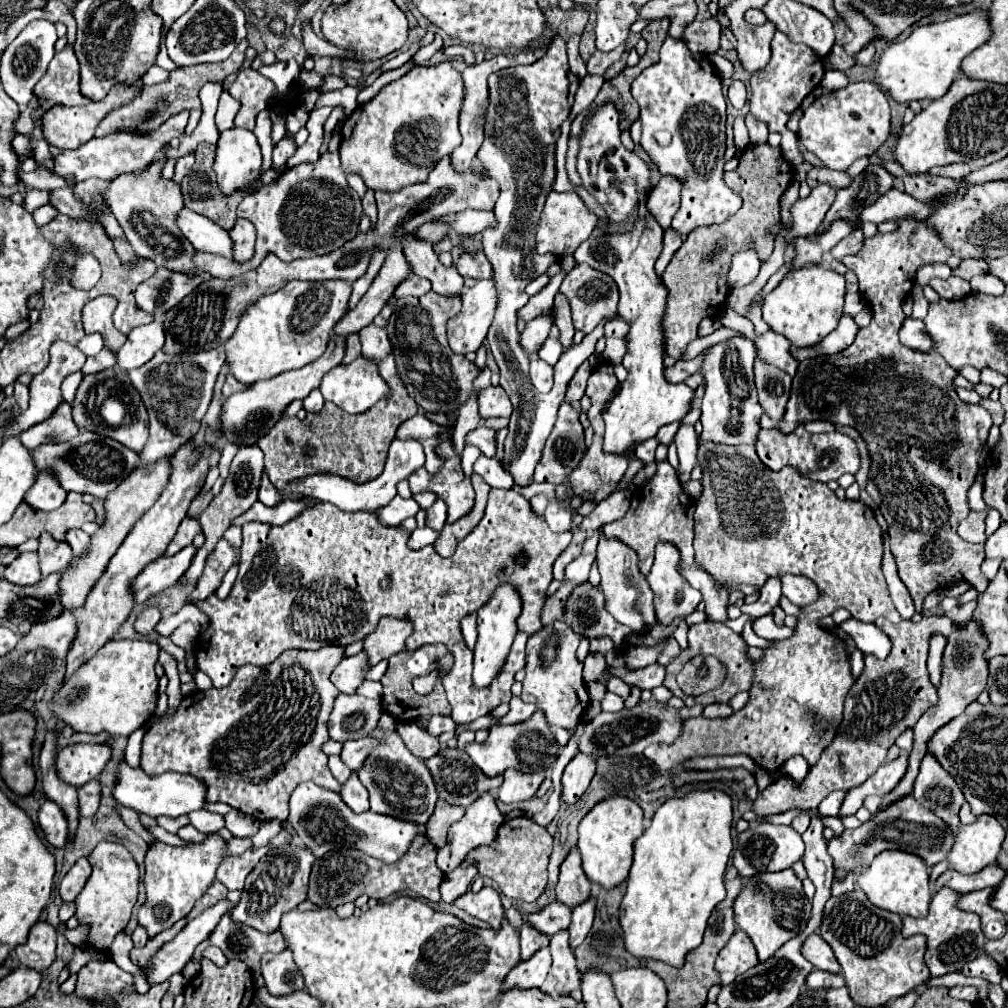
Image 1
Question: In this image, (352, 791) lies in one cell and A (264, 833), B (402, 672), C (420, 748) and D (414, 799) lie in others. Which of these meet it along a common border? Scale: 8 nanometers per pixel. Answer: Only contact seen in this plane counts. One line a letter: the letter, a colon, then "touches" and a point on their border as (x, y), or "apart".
A: apart
B: apart
C: apart
D: touches (365, 788)

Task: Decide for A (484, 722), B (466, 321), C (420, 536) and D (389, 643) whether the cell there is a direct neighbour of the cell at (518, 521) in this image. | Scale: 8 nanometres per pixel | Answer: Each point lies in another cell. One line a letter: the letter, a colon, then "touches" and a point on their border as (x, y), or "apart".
A: touches (472, 721)
B: apart
C: touches (415, 549)
D: touches (398, 617)

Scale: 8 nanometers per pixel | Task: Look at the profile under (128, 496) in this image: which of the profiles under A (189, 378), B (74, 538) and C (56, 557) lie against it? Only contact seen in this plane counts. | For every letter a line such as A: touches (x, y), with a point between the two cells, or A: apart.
A: touches (156, 460)
B: touches (87, 549)
C: touches (69, 565)

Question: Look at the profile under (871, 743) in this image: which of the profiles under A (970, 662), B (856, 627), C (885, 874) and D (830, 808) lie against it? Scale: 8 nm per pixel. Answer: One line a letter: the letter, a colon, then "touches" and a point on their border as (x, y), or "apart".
A: touches (928, 708)
B: touches (888, 639)
C: apart
D: touches (831, 793)

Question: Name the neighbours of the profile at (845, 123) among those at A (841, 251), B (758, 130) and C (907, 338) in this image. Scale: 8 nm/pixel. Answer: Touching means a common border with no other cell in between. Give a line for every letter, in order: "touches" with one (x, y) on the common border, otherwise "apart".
A: apart
B: apart
C: apart

